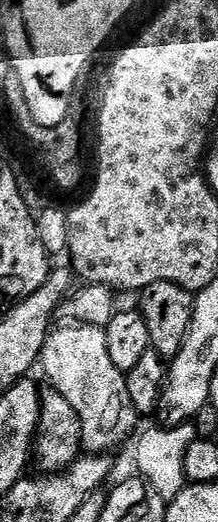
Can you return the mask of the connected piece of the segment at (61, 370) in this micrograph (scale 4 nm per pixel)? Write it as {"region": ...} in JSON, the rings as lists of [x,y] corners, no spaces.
{"region":[[[92,324],[85,326],[61,326],[50,333],[41,353],[40,369],[45,369],[49,377],[48,385],[57,390],[75,408],[81,421],[81,444],[89,452],[109,452],[112,446],[117,446],[137,426],[139,415],[131,404],[131,392],[127,392],[126,371],[115,364],[111,352],[107,348],[107,336],[104,329]]]}

